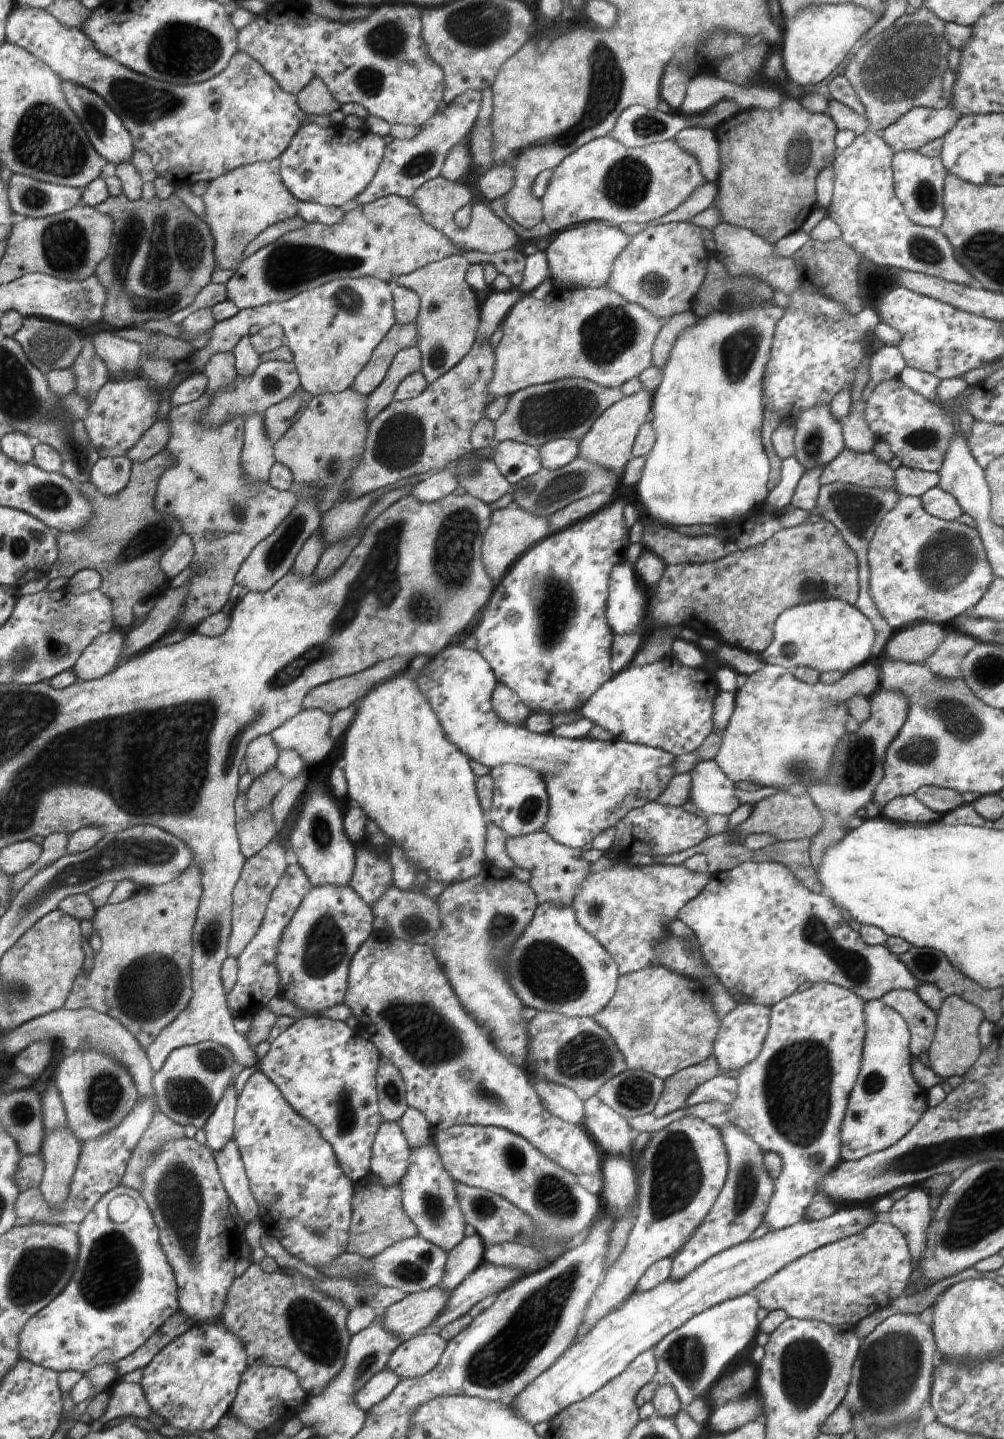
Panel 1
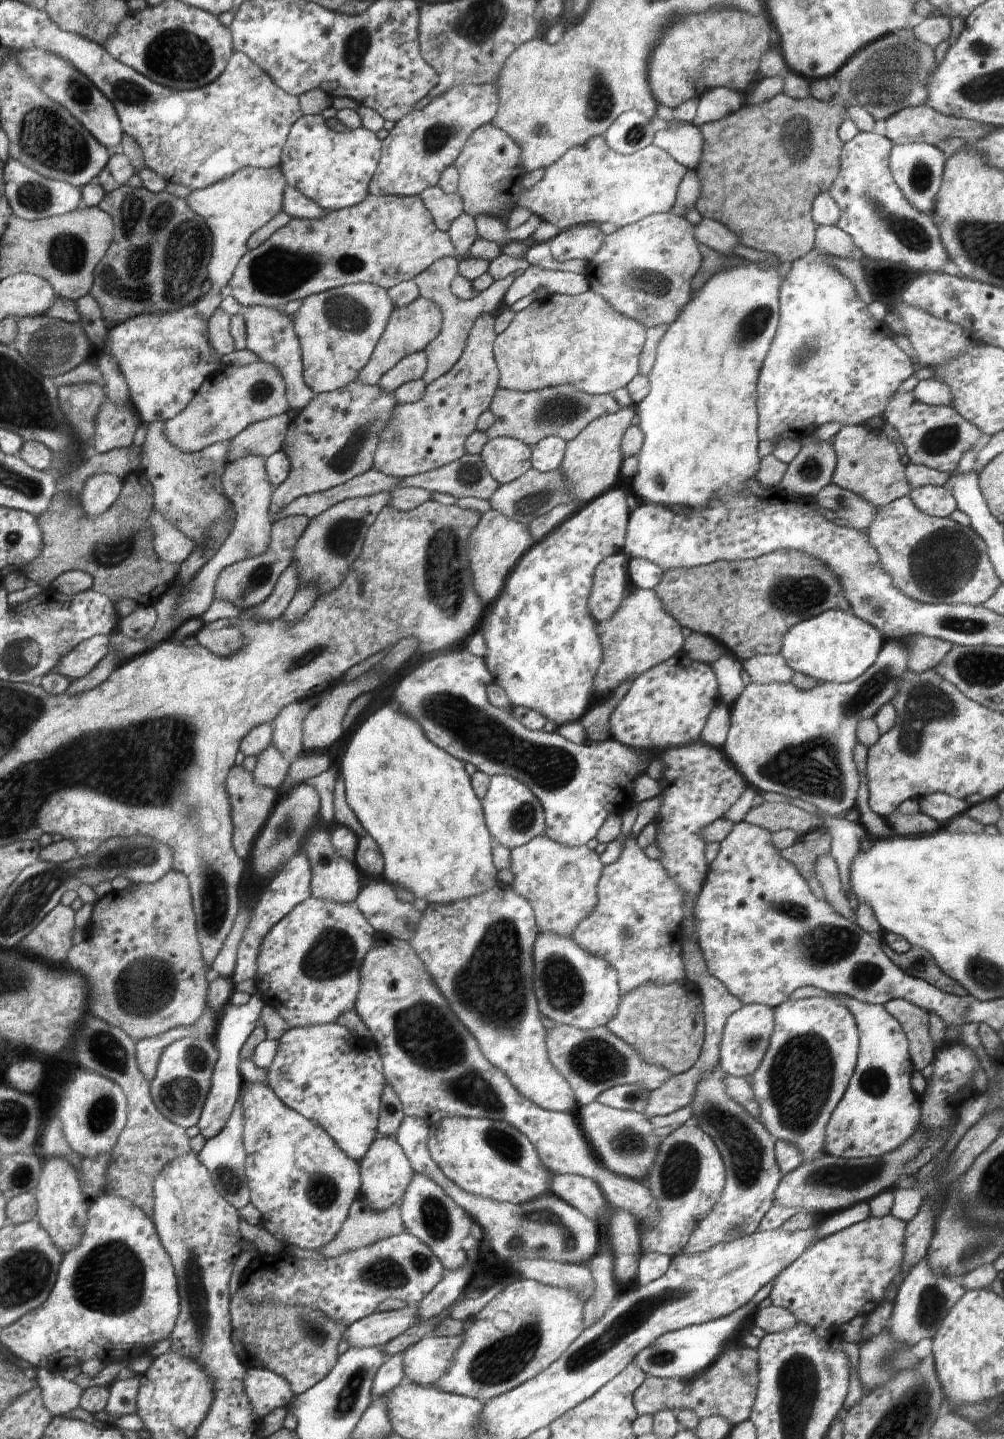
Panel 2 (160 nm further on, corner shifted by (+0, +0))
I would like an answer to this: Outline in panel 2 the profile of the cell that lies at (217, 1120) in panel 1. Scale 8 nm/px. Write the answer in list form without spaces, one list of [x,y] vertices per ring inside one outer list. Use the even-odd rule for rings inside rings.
[[[260,992],[250,995],[250,1000],[242,1006],[234,1006],[230,1002],[223,1009],[223,1015],[218,1020],[217,1033],[214,1043],[218,1048],[217,1066],[213,1072],[213,1084],[210,1086],[209,1096],[206,1098],[205,1108],[201,1112],[201,1120],[198,1122],[200,1134],[206,1139],[216,1137],[225,1129],[226,1122],[233,1116],[234,1106],[238,1102],[241,1089],[243,1088],[243,1077],[240,1075],[239,1063],[240,1052],[248,1036],[254,1031],[260,1021],[260,1012],[265,1003]]]

